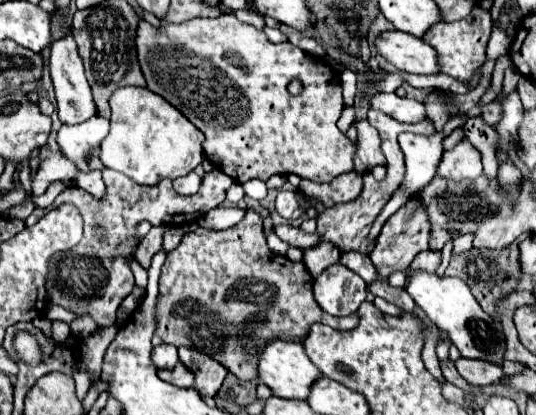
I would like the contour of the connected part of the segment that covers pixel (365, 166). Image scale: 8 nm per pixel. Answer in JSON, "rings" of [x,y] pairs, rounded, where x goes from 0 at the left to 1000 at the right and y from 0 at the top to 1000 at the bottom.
{"rings":[[[666,289],[659,294],[666,308],[666,366],[662,366],[662,410],[670,419],[688,414],[703,395],[718,395],[711,347],[707,347],[707,323],[700,308],[685,299],[685,289]]]}

